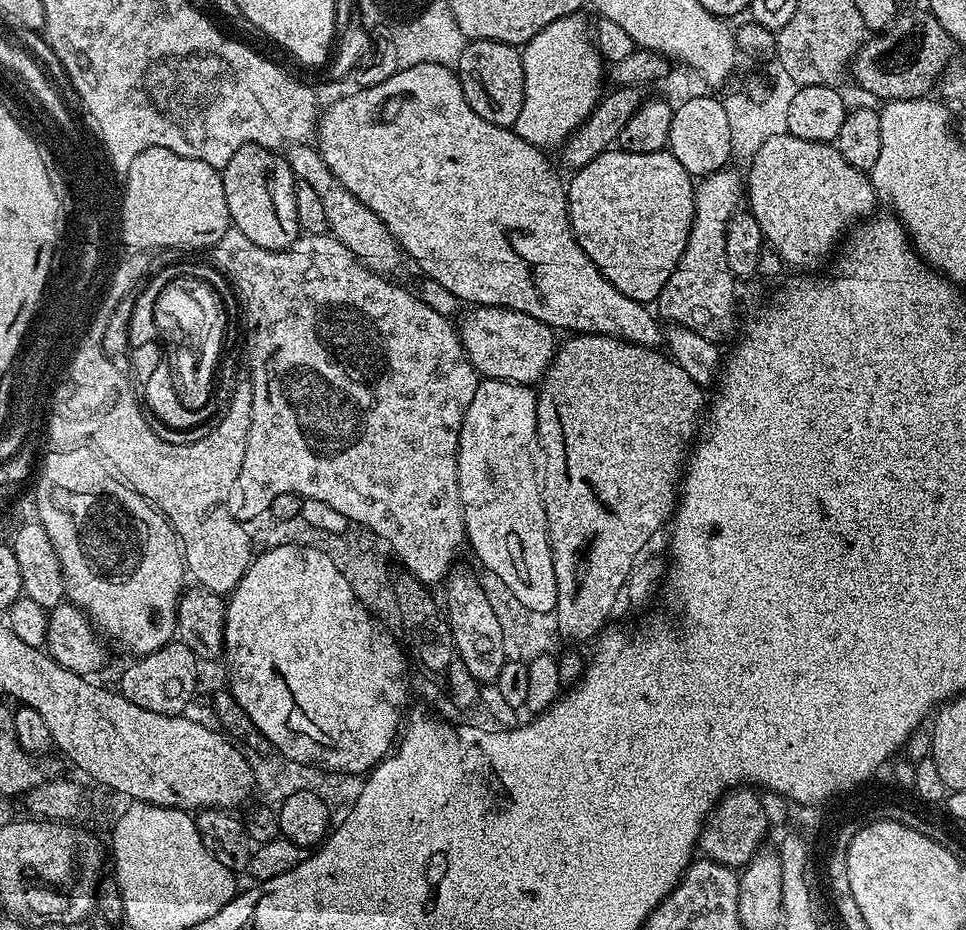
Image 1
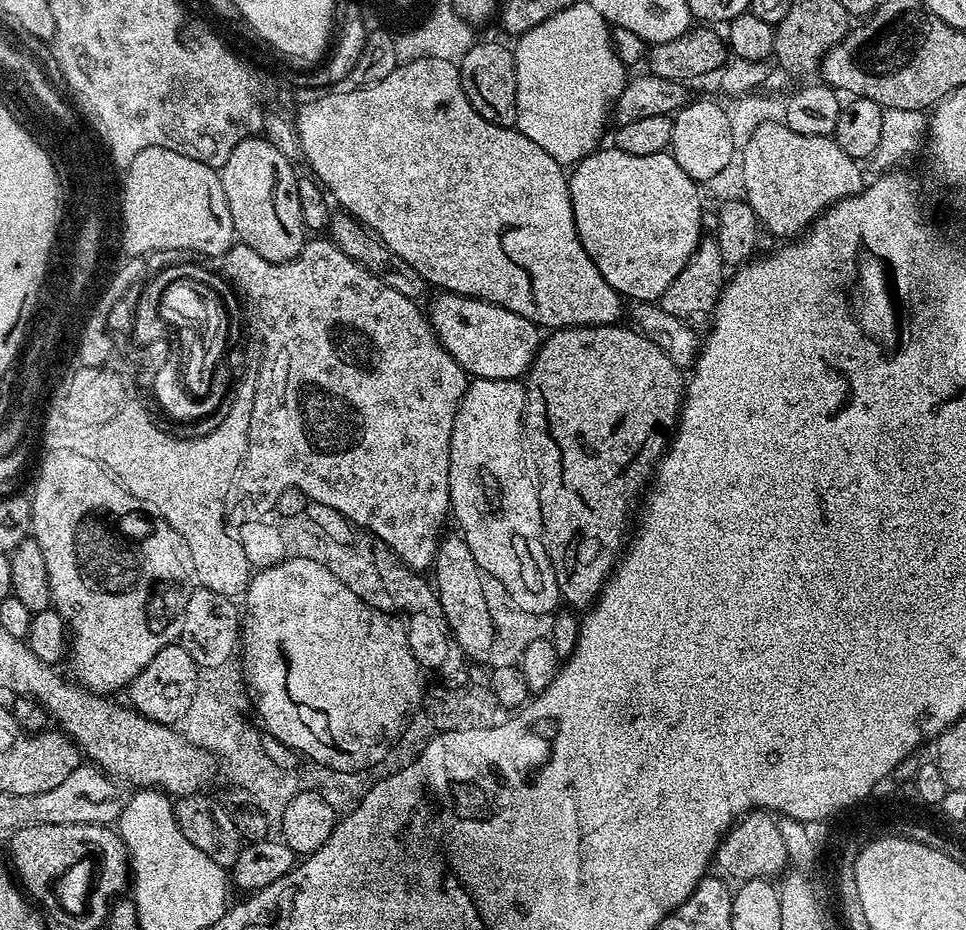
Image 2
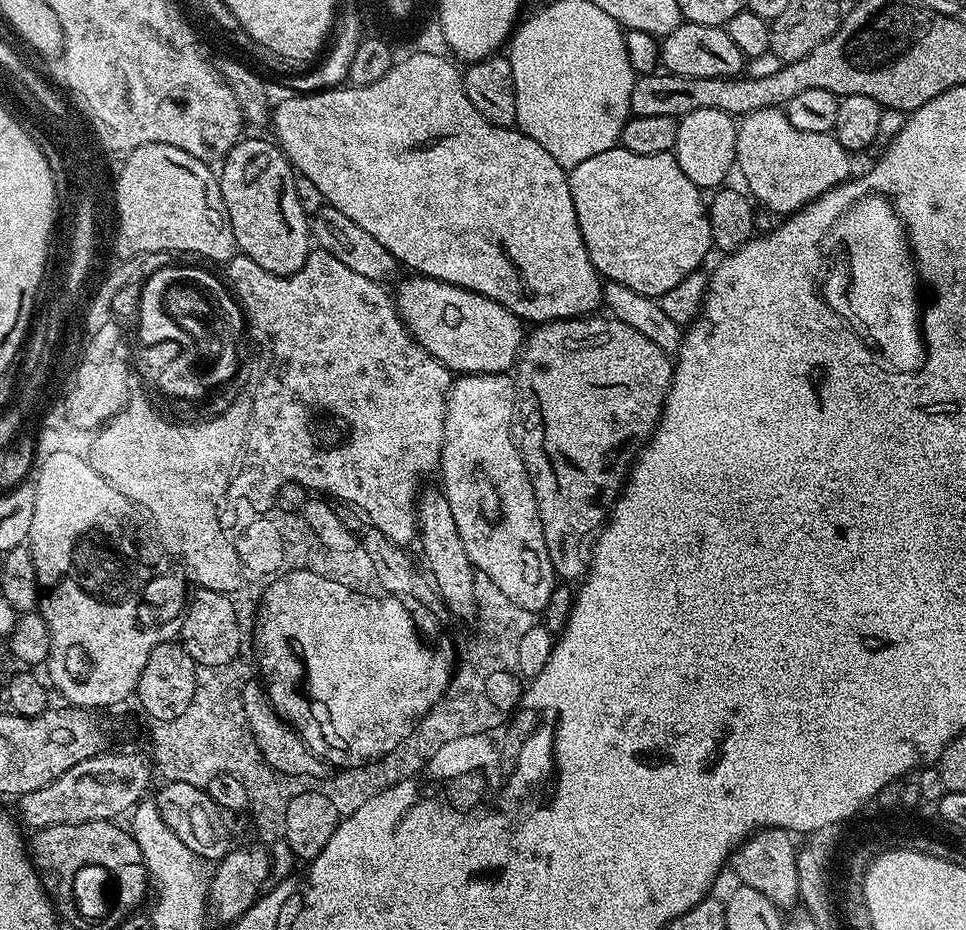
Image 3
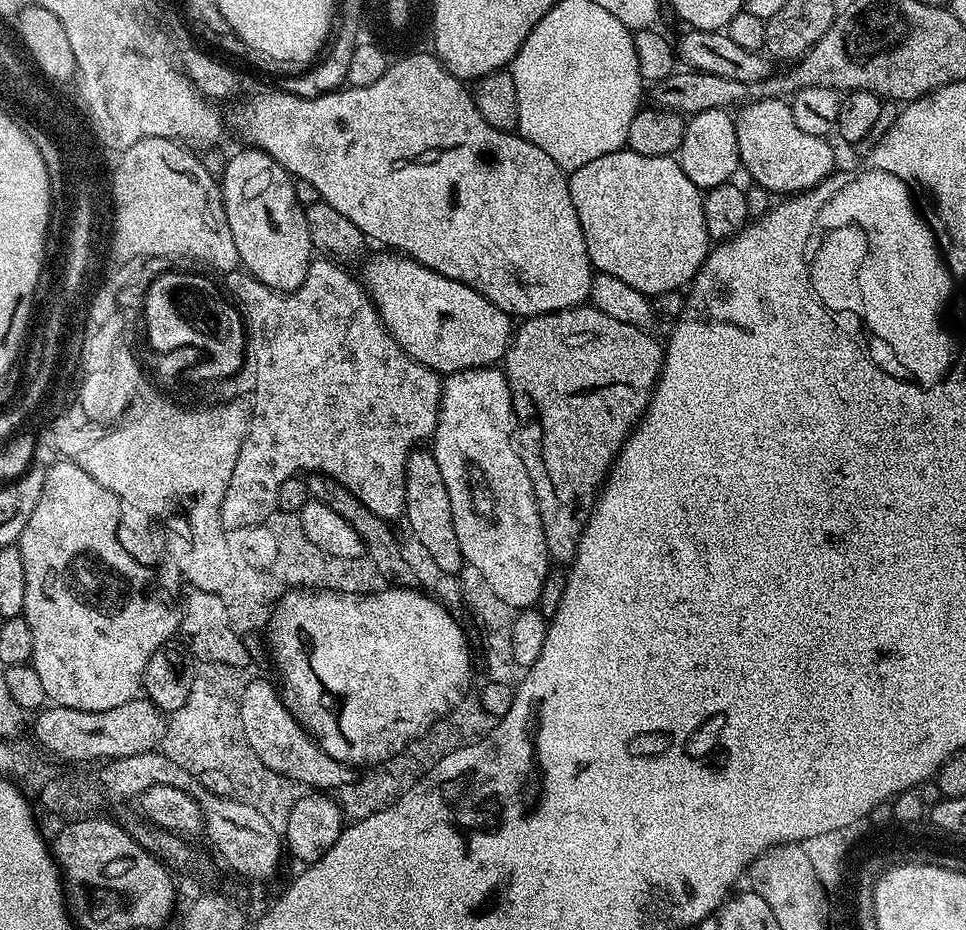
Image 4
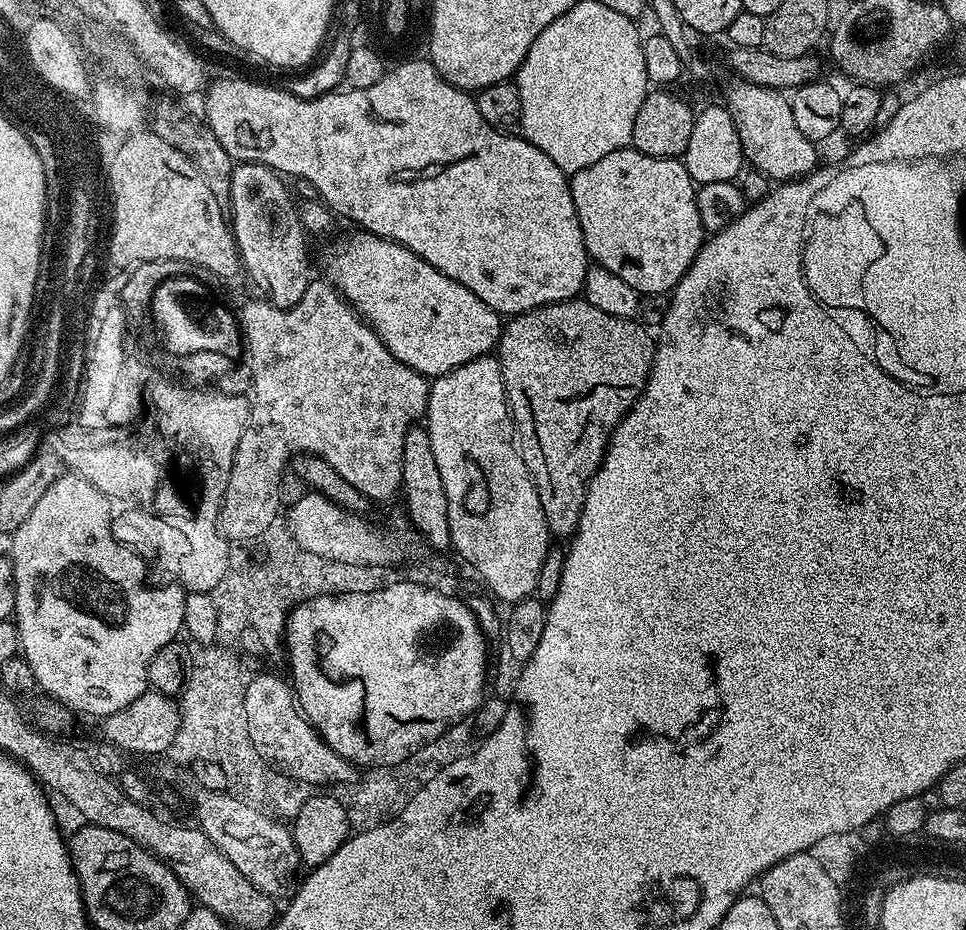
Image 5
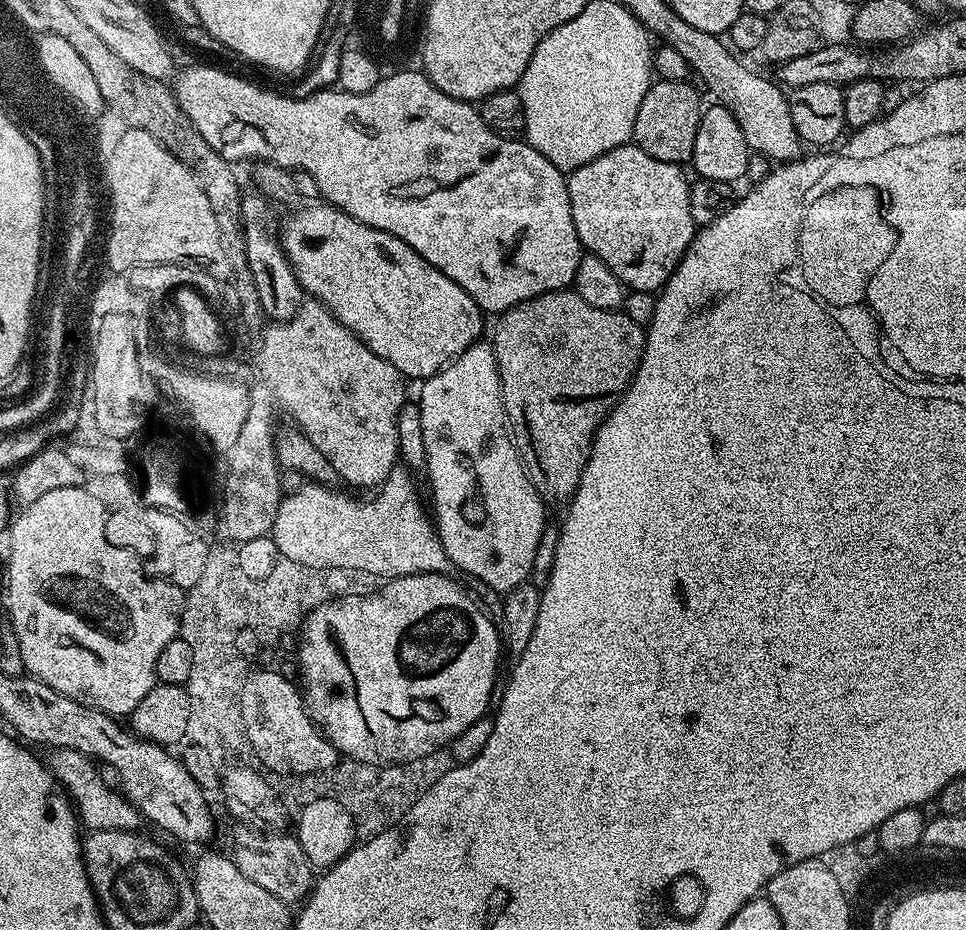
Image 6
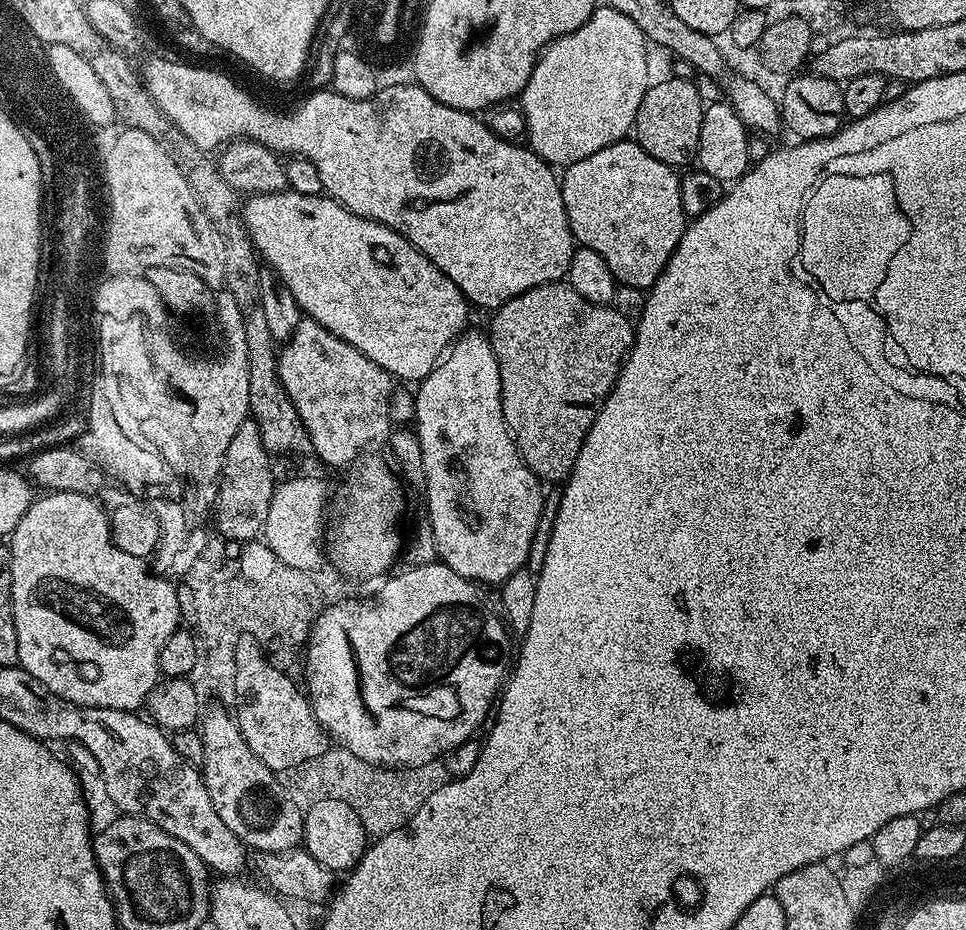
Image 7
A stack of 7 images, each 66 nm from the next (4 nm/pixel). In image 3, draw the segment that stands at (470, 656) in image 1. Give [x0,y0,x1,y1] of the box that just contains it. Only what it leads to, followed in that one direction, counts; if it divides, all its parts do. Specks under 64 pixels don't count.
[417,489,476,621]

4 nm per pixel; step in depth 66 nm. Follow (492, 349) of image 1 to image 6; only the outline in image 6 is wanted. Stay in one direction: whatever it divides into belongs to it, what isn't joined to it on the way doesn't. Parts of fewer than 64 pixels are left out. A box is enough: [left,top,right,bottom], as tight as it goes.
[280,202,486,382]

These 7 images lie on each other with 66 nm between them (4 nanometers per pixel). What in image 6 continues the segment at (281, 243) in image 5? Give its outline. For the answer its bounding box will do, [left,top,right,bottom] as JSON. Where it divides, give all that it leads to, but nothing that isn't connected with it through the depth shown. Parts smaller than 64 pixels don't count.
[242,195,306,323]

